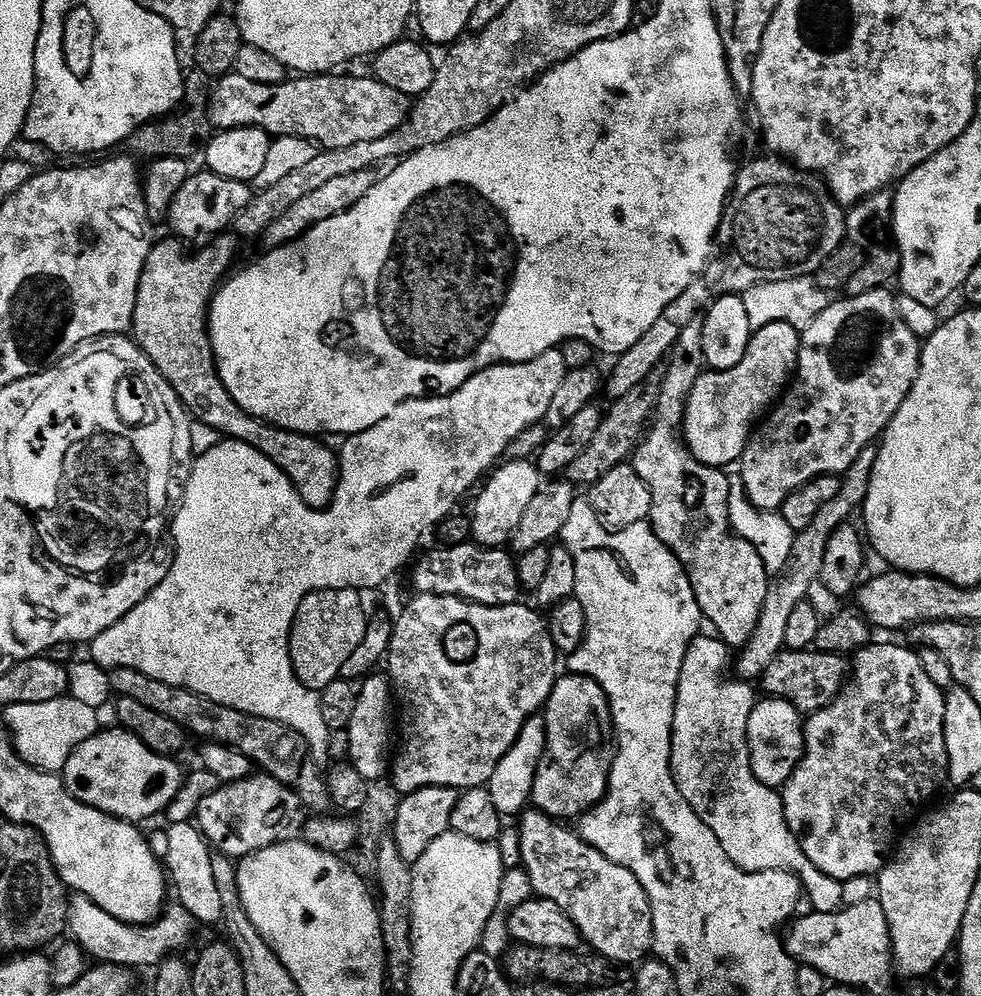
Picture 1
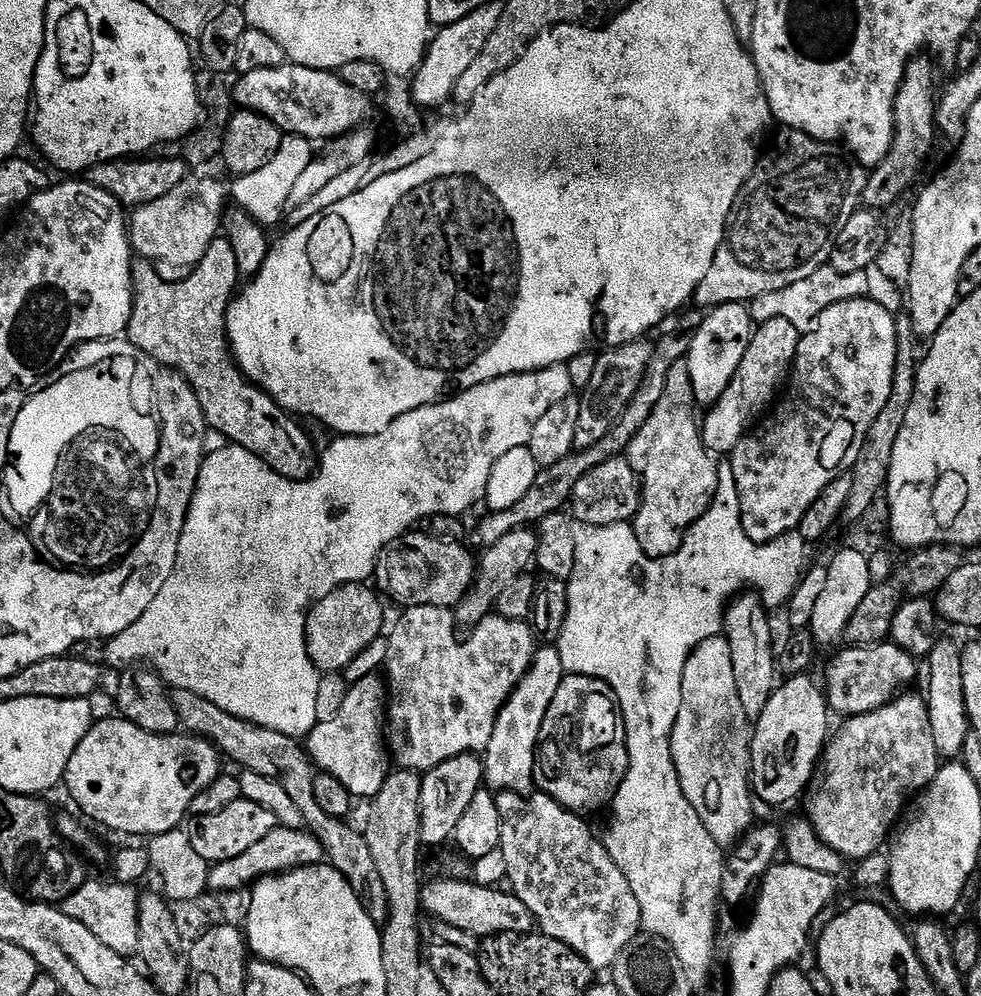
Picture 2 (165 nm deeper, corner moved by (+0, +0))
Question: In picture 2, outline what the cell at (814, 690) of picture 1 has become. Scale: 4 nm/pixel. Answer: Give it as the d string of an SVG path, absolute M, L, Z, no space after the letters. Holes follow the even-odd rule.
M891 642L866 644L863 646L844 646L840 653L828 664L828 673L822 679L828 706L840 718L865 716L890 703L901 695L907 684L916 680L917 657L906 654ZM844 648L844 649L843 649Z

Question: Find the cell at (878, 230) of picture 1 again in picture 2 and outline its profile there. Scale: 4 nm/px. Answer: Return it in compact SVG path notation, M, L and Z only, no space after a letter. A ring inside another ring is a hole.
M928 54L913 56L908 62L904 71L904 80L900 83L894 102L894 138L890 146L890 154L886 154L886 158L877 168L871 169L864 187L862 204L865 209L892 208L912 187L915 189L916 179L919 178L920 171L923 170L936 140L938 144L936 131L938 90L936 92L935 63L937 64L937 61Z

